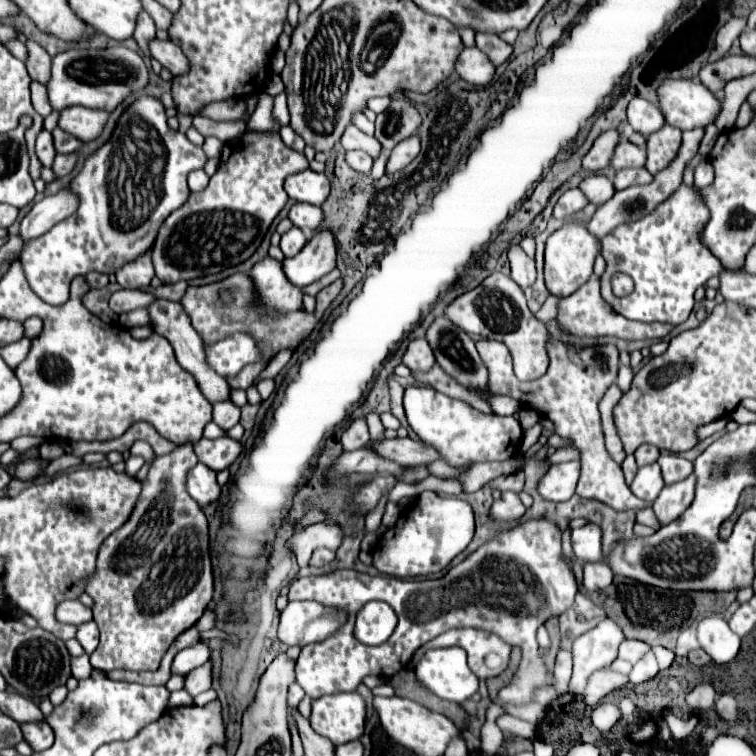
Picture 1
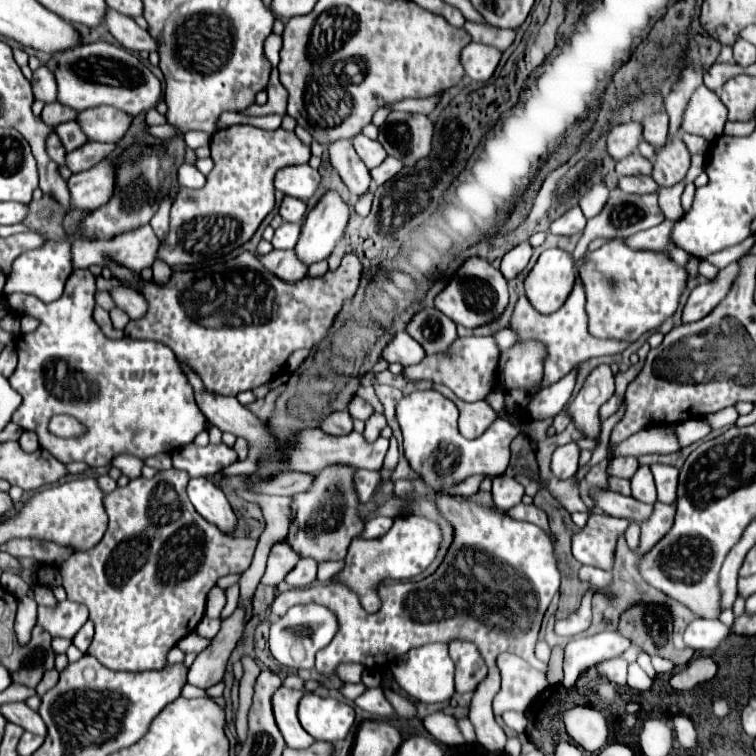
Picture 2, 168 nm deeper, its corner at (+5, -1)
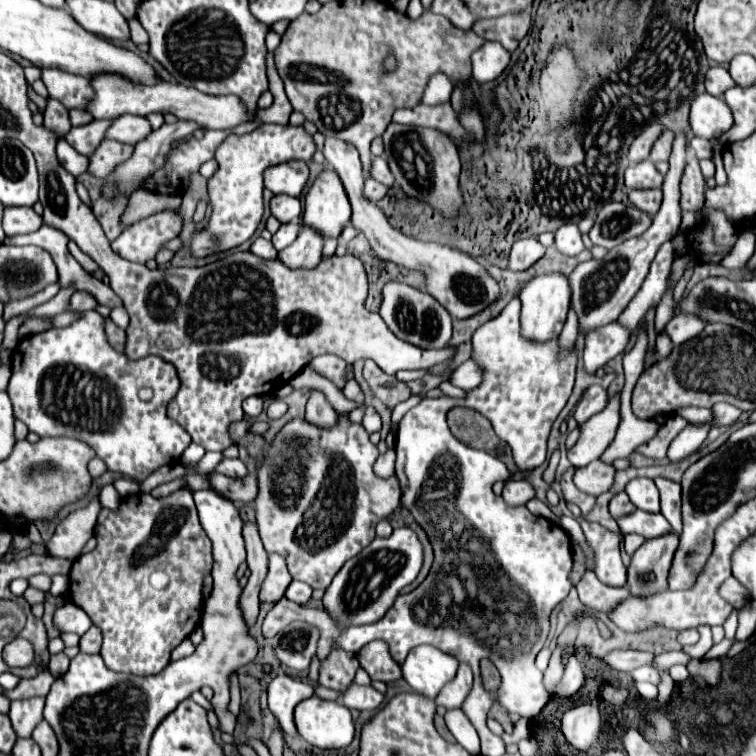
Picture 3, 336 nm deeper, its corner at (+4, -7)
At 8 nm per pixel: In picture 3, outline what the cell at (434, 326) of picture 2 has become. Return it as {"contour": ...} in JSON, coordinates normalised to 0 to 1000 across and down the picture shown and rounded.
{"contour":[[[513,372],[505,382],[505,401],[500,414],[526,448],[534,448],[558,462],[593,459],[593,451],[598,446],[598,419],[563,385],[553,385],[532,372]]]}

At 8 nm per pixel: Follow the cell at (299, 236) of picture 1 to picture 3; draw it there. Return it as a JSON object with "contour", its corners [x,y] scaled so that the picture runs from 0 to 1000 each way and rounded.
{"contour":[[[389,292],[389,295],[376,295],[370,298],[370,303],[360,311],[360,321],[368,332],[373,332],[376,327],[381,327],[384,321],[389,321],[389,316],[394,313],[397,308],[397,295]]]}

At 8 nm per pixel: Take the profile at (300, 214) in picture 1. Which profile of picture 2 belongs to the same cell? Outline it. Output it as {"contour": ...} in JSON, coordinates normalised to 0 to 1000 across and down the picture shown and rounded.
{"contour":[[[377,261],[372,274],[369,274],[369,284],[382,292],[382,295],[398,295],[401,287],[406,282],[406,271],[403,266],[398,263],[390,263],[390,261]]]}

